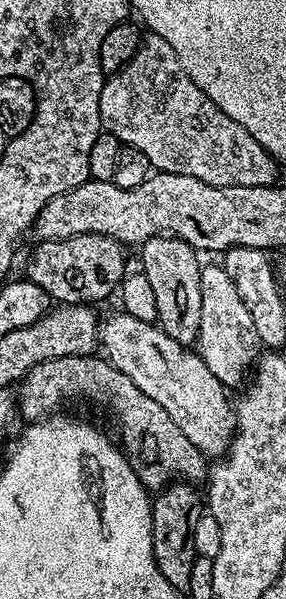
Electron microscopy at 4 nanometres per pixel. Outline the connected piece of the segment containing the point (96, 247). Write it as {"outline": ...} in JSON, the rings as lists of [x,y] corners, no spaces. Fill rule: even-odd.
{"outline":[[[88,233],[62,241],[43,241],[36,247],[38,249],[29,257],[28,280],[43,287],[54,302],[62,305],[89,305],[112,293],[114,296],[127,273],[126,250],[121,242],[110,237]]]}

